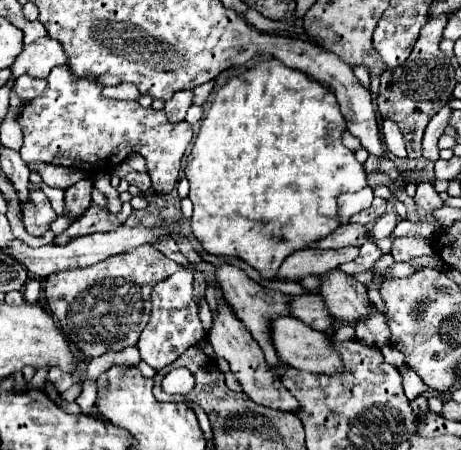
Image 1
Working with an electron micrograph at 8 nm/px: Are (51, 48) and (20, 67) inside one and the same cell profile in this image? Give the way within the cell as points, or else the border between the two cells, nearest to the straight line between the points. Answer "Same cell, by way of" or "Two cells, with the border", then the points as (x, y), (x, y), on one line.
Same cell, by way of (34, 61)

